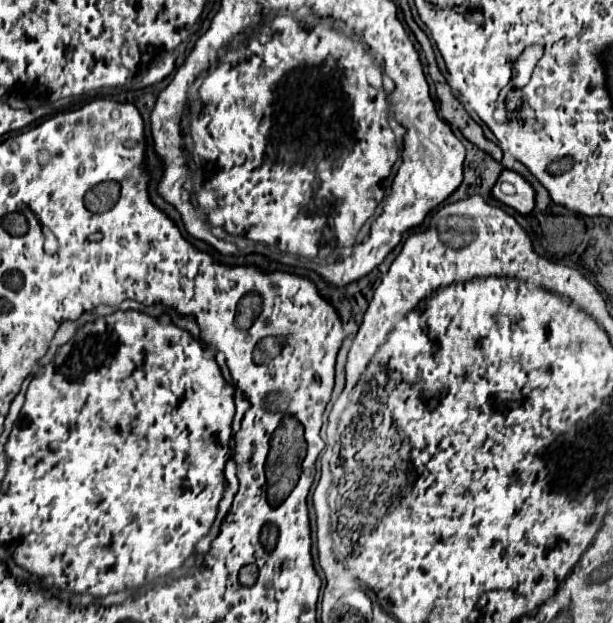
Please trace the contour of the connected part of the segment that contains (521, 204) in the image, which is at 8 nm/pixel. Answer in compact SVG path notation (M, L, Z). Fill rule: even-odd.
M504 170L498 184L494 186L494 198L502 204L514 208L518 214L528 216L534 210L534 188L516 172Z

